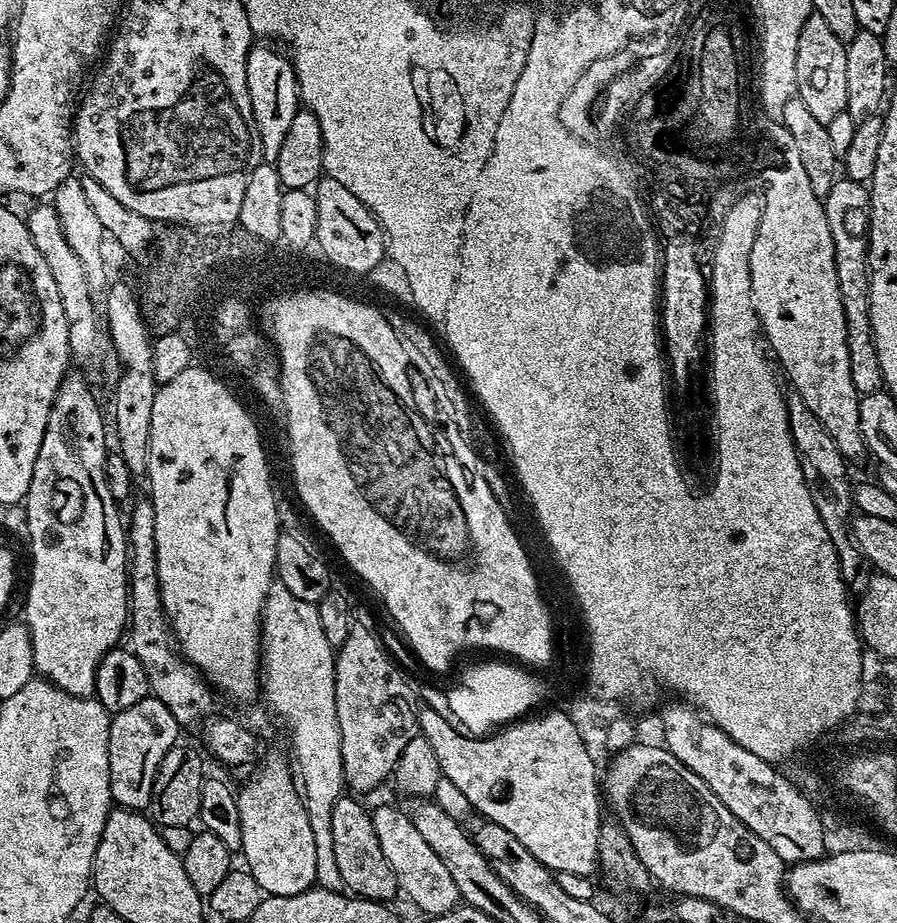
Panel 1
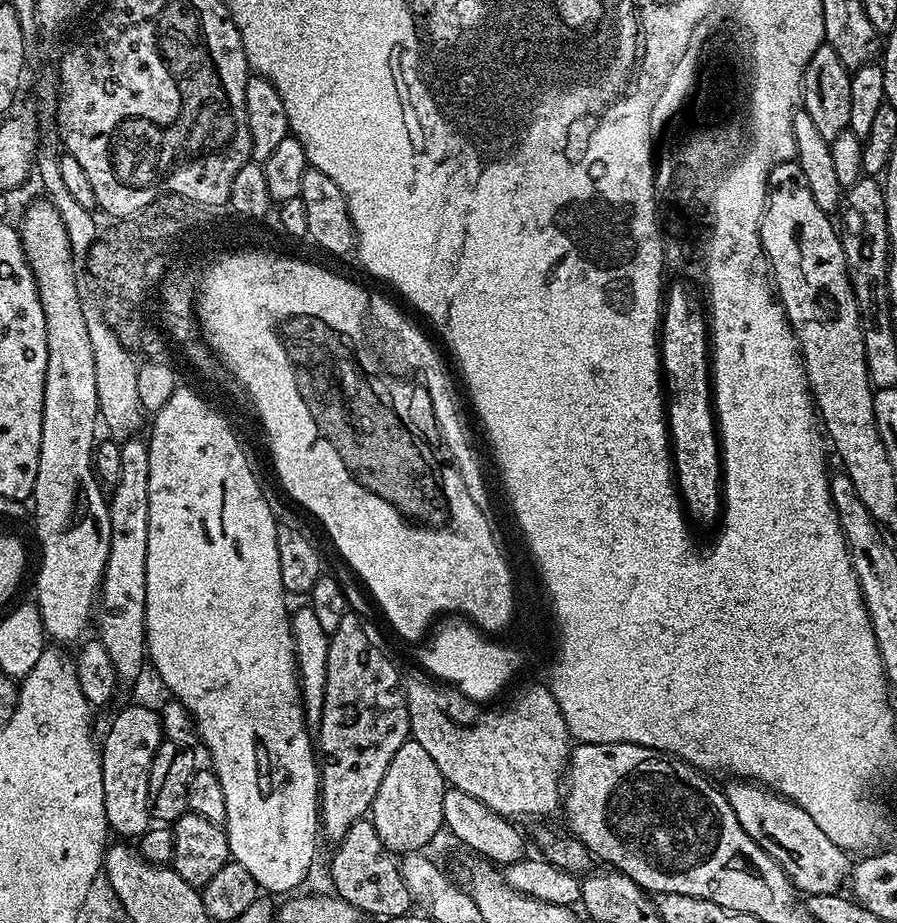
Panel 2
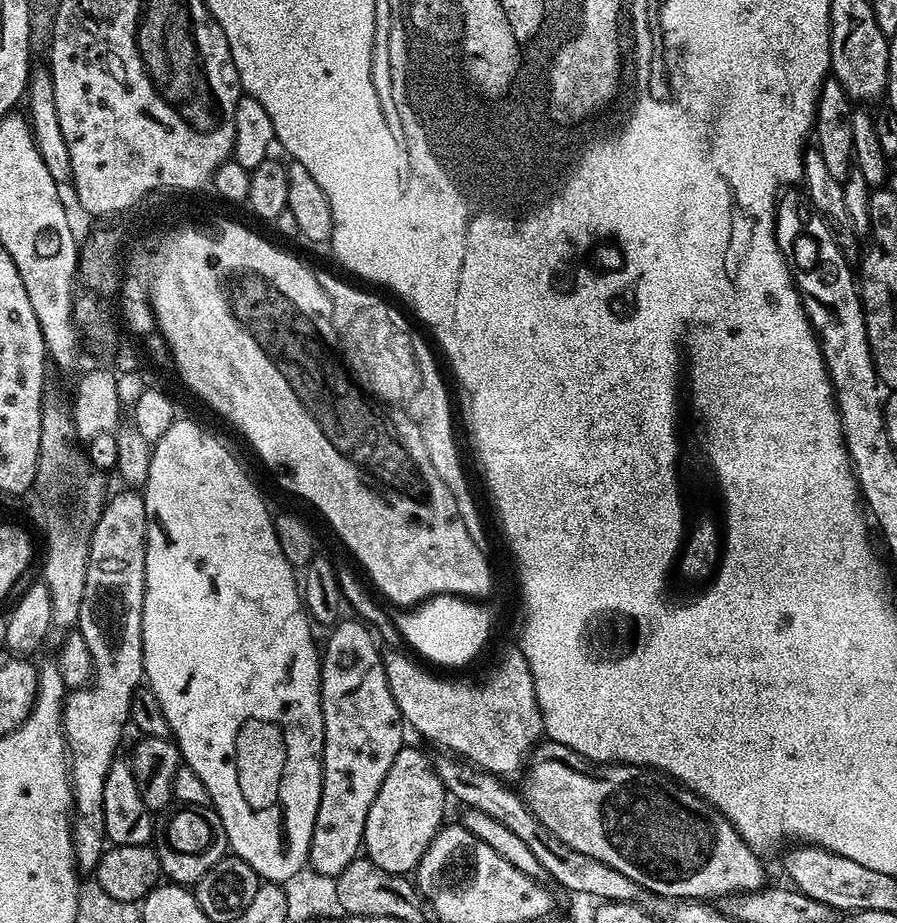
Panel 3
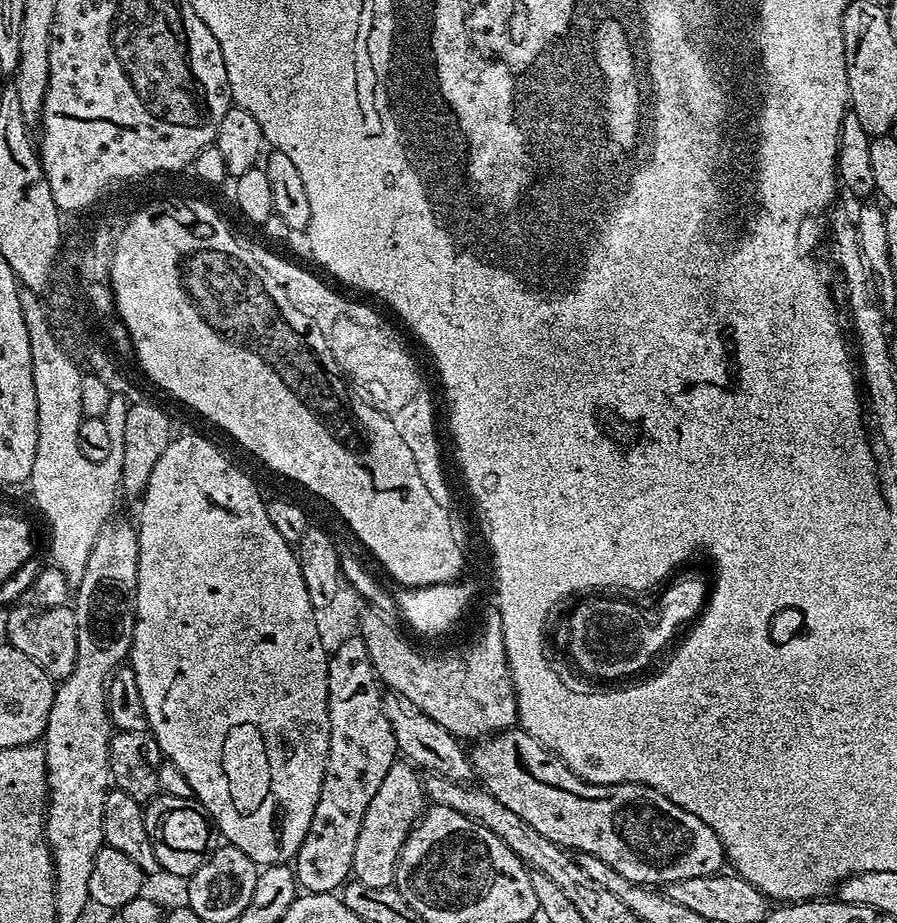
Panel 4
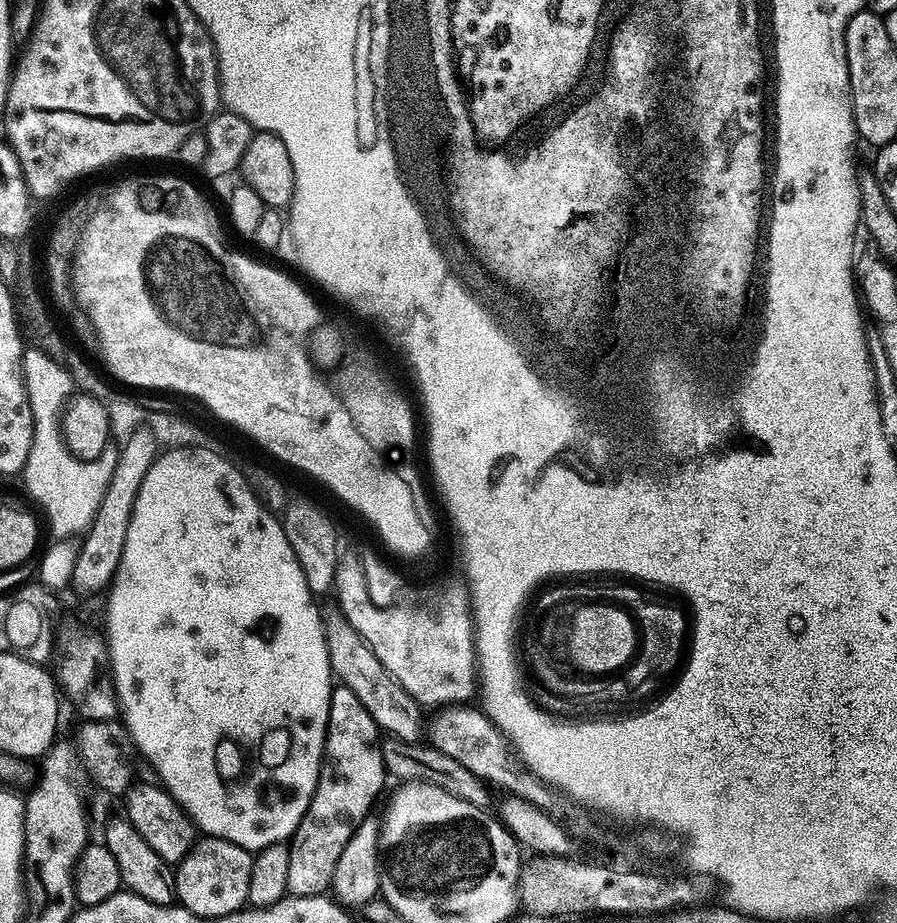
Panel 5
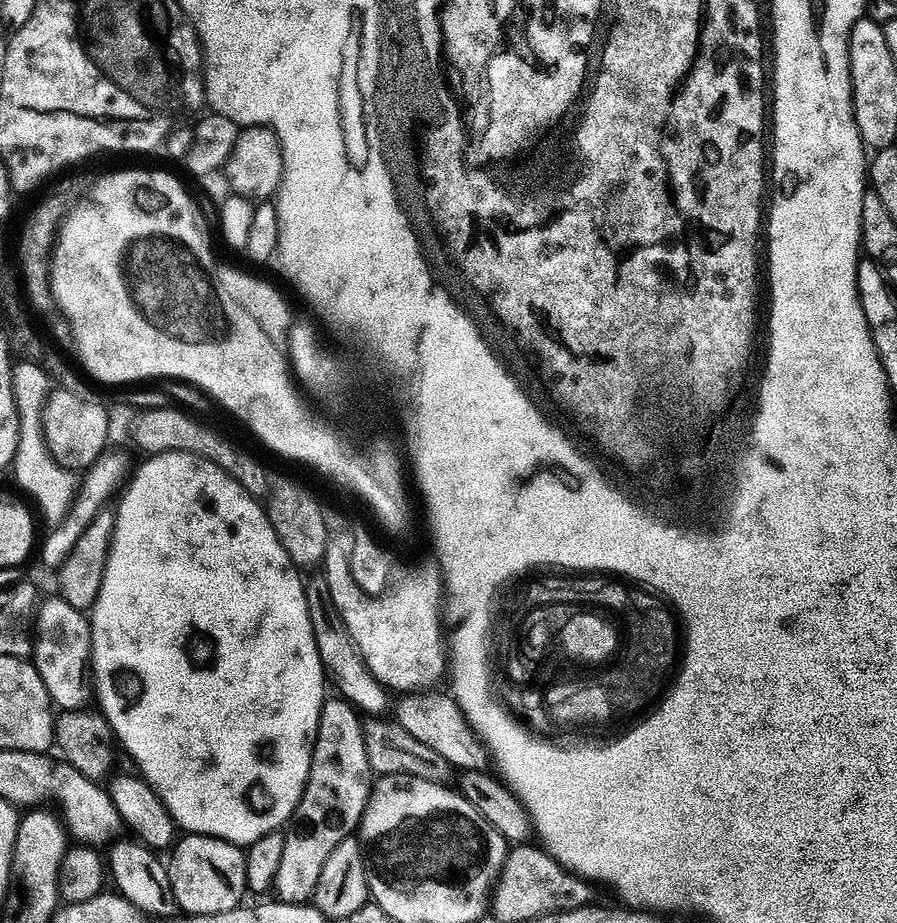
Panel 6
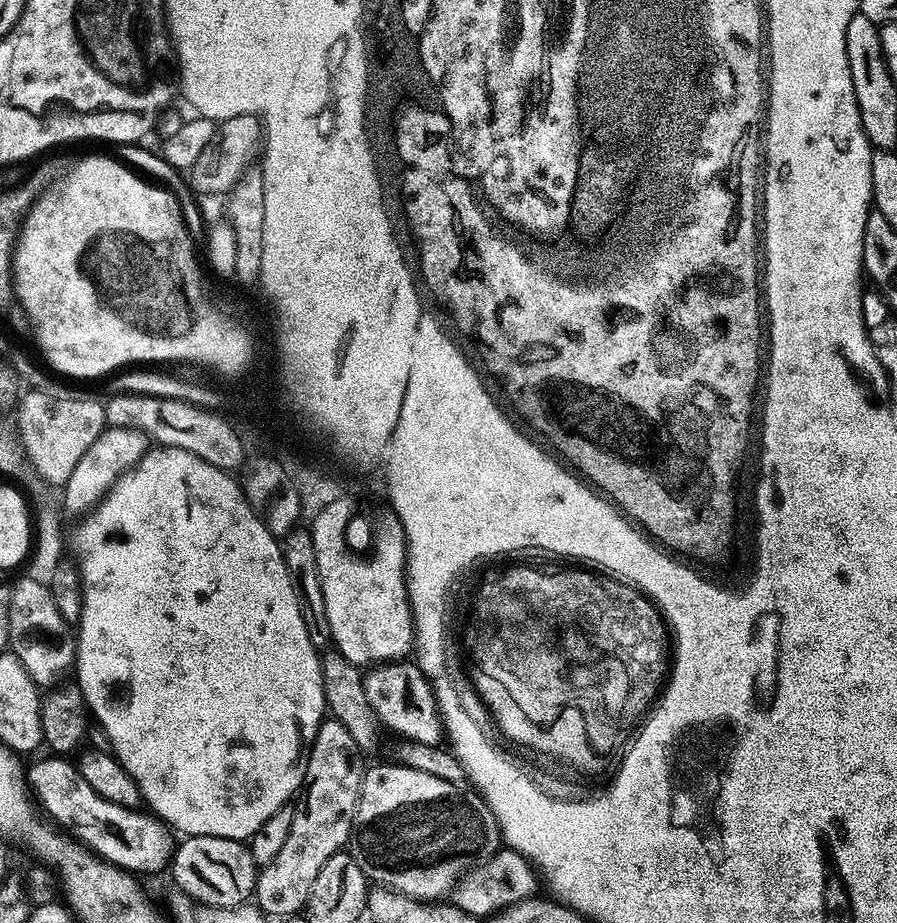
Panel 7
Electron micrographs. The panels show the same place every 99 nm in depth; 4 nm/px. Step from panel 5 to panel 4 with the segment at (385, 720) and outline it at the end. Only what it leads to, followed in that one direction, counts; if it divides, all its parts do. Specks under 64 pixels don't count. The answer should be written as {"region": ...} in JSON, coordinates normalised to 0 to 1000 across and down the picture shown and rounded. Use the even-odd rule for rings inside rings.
{"region":[[[434,749],[428,754],[428,772],[435,782],[435,791],[439,791],[439,804],[445,818],[452,824],[458,826],[465,833],[474,832],[474,837],[494,844],[509,847],[522,847],[527,844],[526,823],[518,807],[509,797],[502,795],[497,787],[488,787],[484,778],[470,774],[470,769],[462,765],[462,761],[448,756],[439,749]]]}

